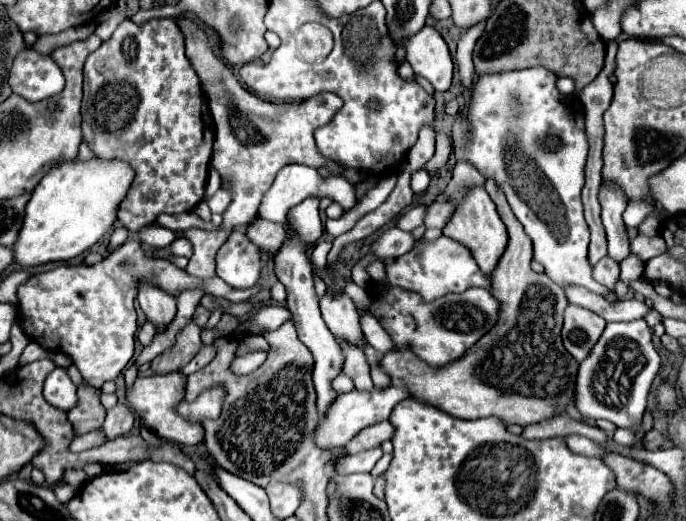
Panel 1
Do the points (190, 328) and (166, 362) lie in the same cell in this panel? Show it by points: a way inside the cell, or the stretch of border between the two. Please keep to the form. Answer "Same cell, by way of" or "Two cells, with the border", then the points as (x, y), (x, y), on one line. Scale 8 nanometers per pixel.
Same cell, by way of (180, 345)

